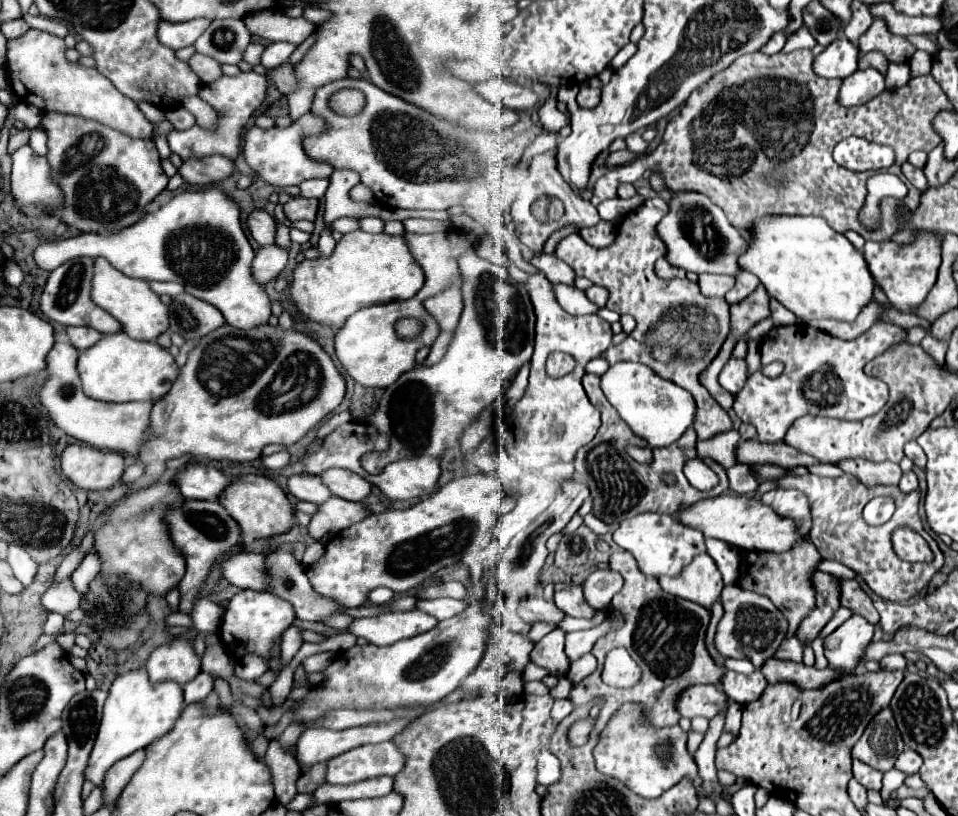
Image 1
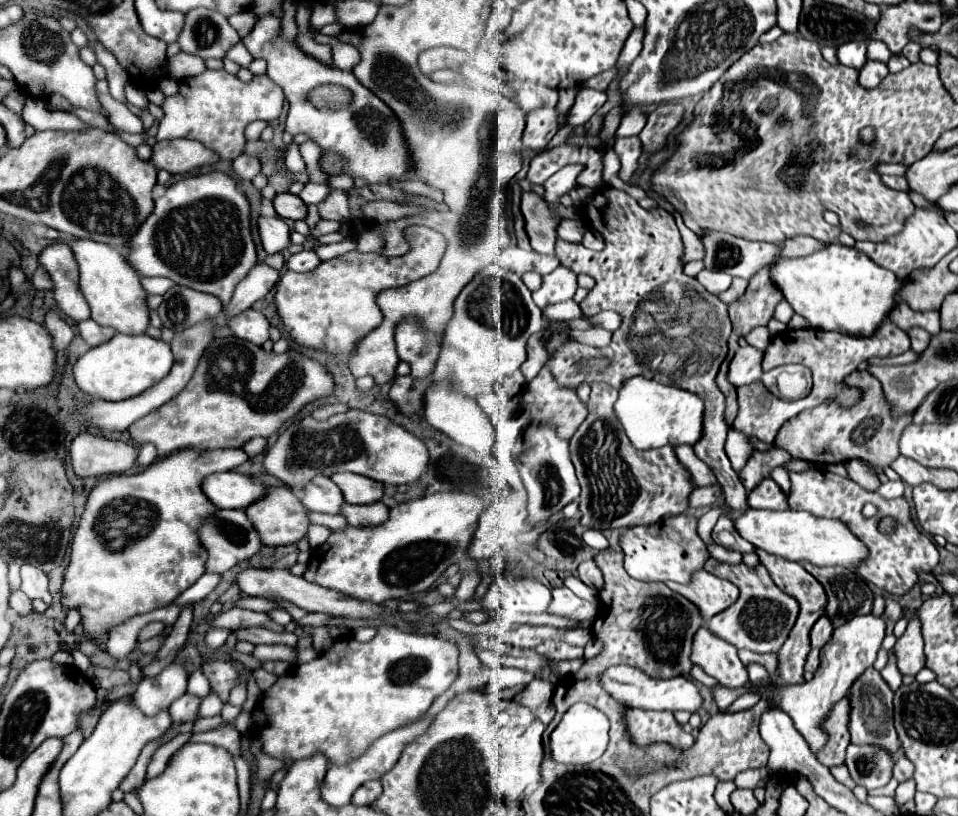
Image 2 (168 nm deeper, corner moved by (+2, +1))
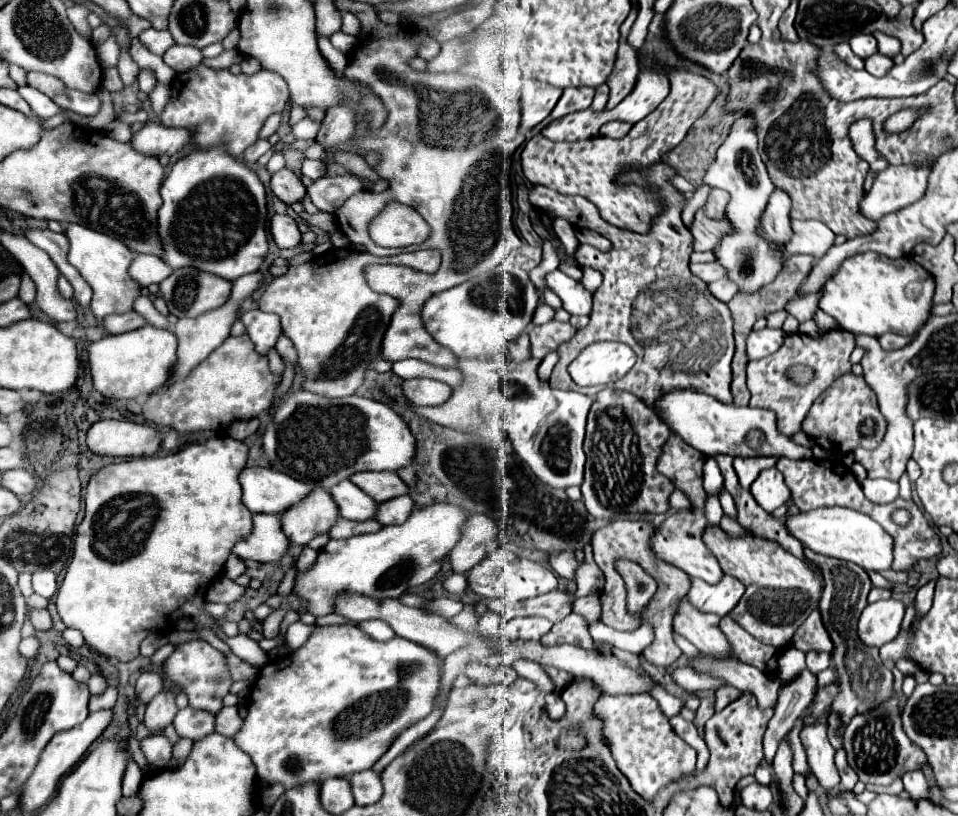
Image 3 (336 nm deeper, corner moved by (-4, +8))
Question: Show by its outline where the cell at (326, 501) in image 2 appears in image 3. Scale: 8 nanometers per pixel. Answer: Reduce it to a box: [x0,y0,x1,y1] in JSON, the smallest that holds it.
[330,480,378,522]

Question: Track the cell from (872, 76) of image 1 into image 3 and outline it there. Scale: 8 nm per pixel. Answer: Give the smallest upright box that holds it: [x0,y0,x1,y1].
[864,52,894,76]

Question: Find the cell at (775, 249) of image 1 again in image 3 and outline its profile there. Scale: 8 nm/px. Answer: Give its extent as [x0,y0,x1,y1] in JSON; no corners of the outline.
[820,252,934,336]

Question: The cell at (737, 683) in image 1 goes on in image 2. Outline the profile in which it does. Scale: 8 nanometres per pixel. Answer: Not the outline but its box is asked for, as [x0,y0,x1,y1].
[692,627,750,689]

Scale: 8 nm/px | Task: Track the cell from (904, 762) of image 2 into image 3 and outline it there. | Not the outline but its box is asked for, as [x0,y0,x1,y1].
[902,772,930,800]

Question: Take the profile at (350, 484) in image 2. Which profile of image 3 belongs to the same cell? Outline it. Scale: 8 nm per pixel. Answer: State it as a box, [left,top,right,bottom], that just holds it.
[350,472,408,504]

